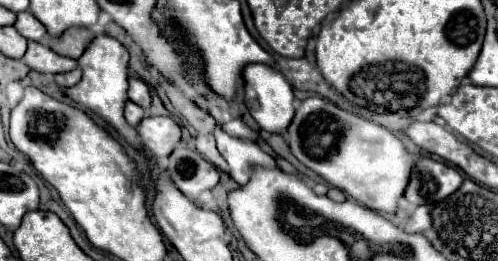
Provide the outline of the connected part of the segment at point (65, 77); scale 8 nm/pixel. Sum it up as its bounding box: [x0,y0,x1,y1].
[56,68,82,88]

